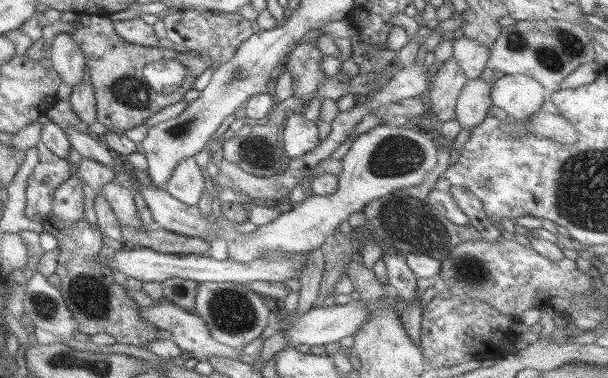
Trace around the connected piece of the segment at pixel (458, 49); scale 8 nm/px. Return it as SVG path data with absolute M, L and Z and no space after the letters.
M463 36L460 40L453 39L452 58L468 80L475 80L485 70L489 48Z

